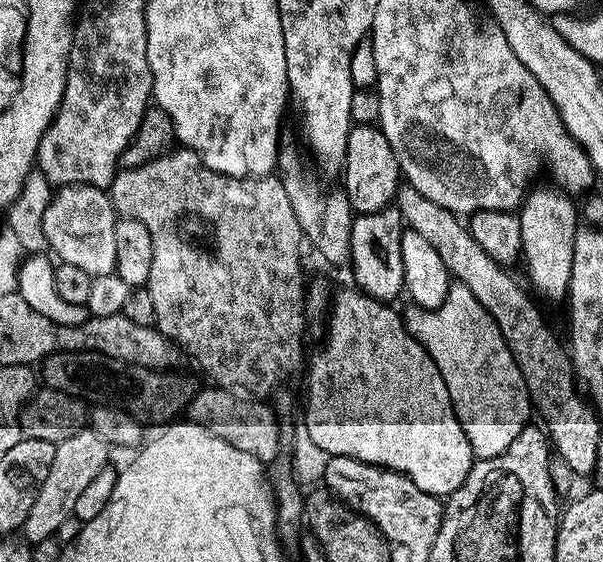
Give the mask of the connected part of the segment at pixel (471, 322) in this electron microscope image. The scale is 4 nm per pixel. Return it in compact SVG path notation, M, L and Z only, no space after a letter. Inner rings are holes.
M458 281L452 282L445 301L437 309L427 311L416 305L409 307L405 311L407 331L427 350L429 357L437 365L449 389L455 416L465 429L465 437L469 437L469 445L476 459L488 459L497 457L497 453L505 453L505 449L509 449L509 445L517 441L517 433L528 426L530 419L527 418L533 415L533 404L515 355L509 349L495 319L483 308L481 301L477 301L477 297L469 293L467 286Z

